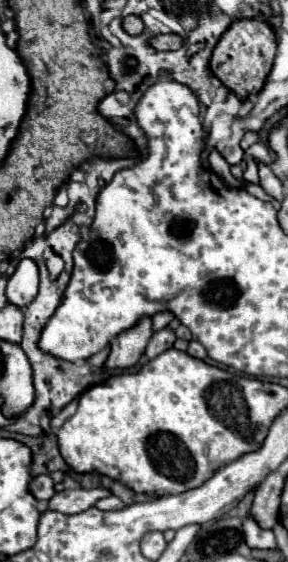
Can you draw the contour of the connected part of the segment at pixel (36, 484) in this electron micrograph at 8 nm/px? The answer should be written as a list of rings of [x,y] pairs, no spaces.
[[[36,475],[30,481],[30,493],[40,499],[40,501],[48,501],[56,491],[54,491],[54,481],[50,475]]]

